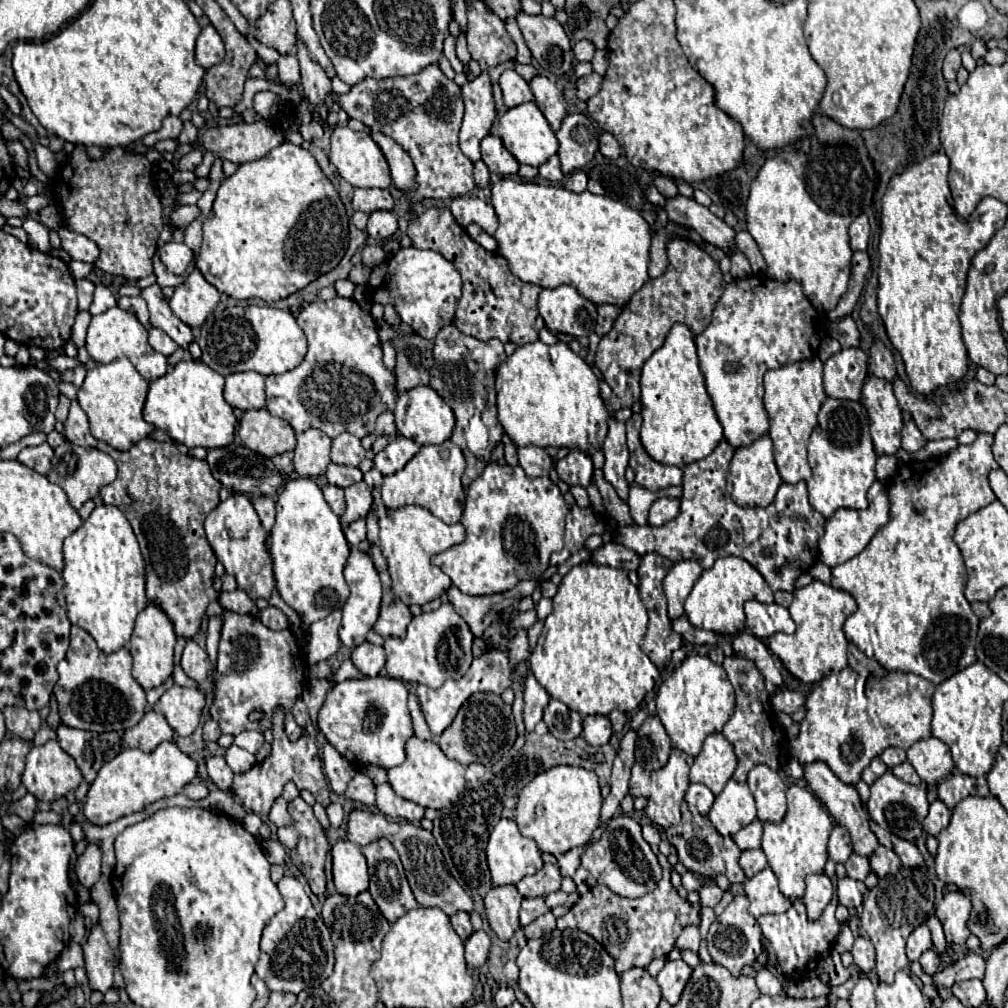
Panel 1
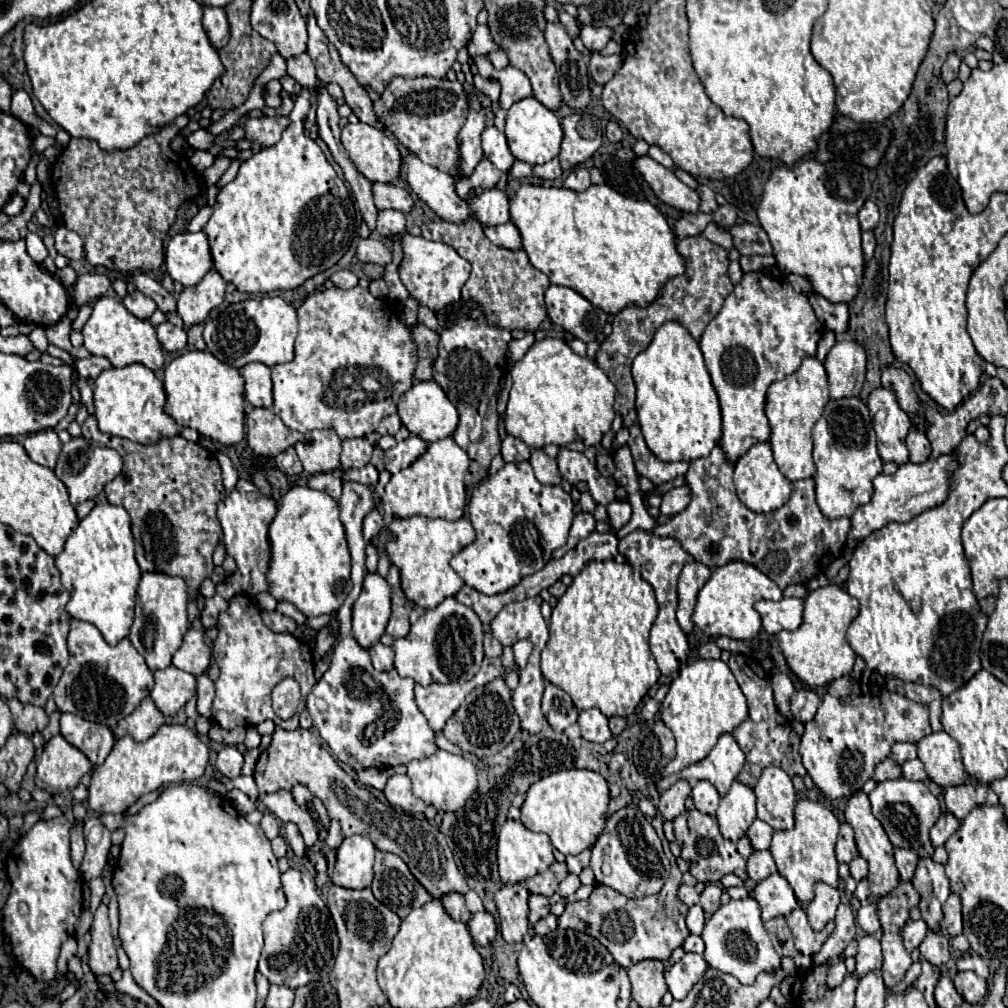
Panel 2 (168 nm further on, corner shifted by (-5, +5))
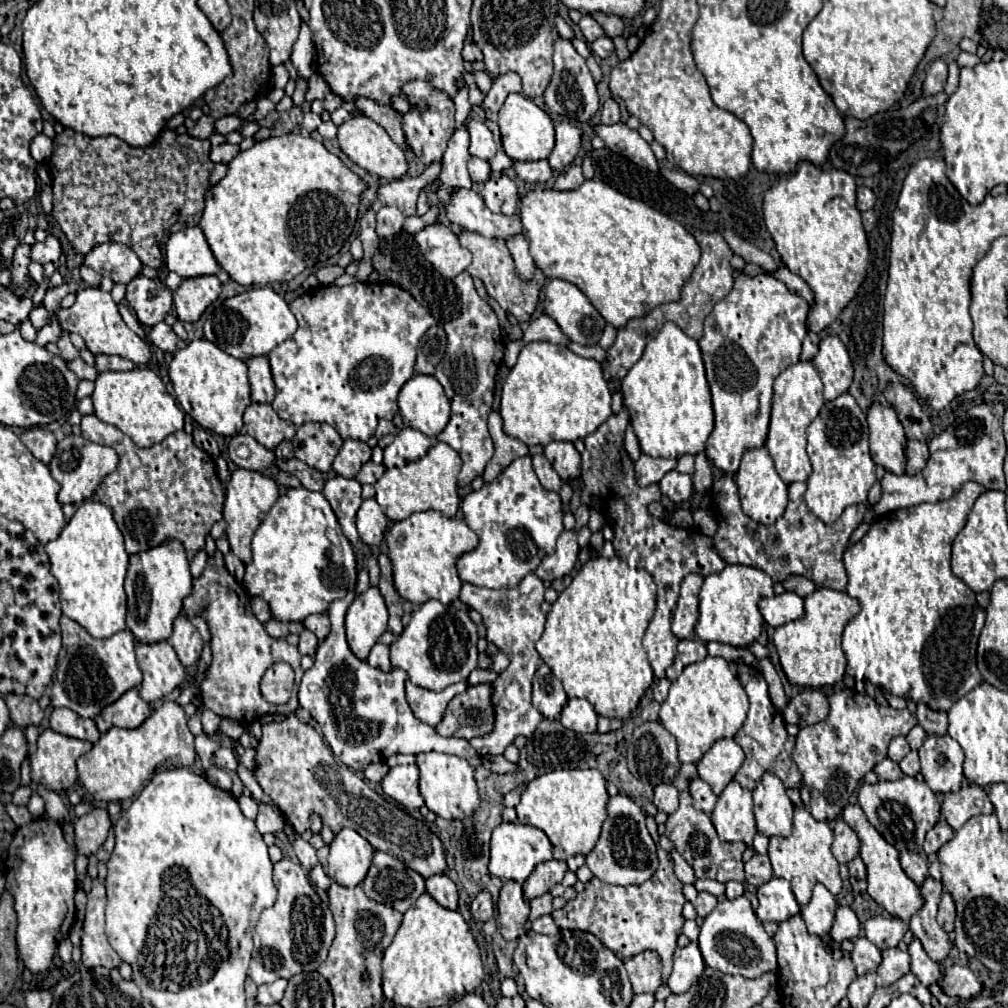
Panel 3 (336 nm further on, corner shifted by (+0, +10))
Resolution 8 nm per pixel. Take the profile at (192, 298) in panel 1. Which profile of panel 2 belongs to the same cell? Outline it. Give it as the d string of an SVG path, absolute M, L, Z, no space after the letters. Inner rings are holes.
M209 270L205 278L185 288L177 298L177 314L183 318L185 326L203 322L213 308L217 308L225 298L225 280L217 270Z

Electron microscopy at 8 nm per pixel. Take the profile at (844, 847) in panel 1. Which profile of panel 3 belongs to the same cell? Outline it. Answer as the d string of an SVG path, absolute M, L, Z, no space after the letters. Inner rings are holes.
M836 819L834 823L834 843L832 843L832 855L838 863L848 863L860 853L860 841L856 833L844 823L844 819Z

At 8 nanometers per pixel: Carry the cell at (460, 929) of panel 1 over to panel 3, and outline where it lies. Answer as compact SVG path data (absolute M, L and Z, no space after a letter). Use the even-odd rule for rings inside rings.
M434 875L432 879L426 879L426 891L446 909L456 911L458 909L458 891L450 877L446 875Z

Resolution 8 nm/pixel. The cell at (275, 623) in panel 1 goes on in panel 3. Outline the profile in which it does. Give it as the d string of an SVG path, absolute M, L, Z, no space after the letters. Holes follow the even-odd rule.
M276 619L266 621L266 623L264 623L264 629L268 631L268 635L272 635L272 637L282 637L282 639L284 639L288 633L292 633L288 621L276 621Z

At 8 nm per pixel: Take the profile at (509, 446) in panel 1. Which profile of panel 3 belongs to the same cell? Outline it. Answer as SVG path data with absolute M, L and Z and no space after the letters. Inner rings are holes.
M492 413L488 421L490 421L488 429L490 429L496 453L490 459L490 463L486 465L486 471L484 471L484 481L486 483L492 481L504 467L508 467L508 463L512 463L514 459L524 457L528 453L528 445L526 443L522 443L520 439L514 439L514 437L504 433L500 413Z

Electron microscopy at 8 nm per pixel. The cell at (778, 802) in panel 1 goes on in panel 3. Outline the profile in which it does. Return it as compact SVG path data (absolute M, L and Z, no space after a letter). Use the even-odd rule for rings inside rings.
M764 773L754 793L754 815L756 827L762 835L790 835L792 833L792 811L794 805L786 795L786 787L772 773Z

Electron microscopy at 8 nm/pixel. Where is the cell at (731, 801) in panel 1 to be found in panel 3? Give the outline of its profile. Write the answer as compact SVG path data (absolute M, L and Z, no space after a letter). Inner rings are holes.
M730 781L718 795L718 803L712 811L712 825L722 841L744 841L746 845L752 845L756 835L752 793L742 789L738 781Z

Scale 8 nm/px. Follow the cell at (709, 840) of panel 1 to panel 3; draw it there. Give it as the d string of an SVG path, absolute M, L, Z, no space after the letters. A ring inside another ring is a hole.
M688 791L680 793L680 807L666 821L666 837L674 843L674 849L686 859L686 863L694 869L696 877L716 879L720 883L726 881L744 881L744 861L742 853L746 849L744 843L726 843L716 835L710 817L704 811L692 807L692 797Z

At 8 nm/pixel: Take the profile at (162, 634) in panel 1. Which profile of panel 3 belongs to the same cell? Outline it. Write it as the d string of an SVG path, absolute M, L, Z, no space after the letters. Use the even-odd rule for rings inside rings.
M168 541L152 551L130 557L130 567L124 583L128 595L128 615L126 625L144 645L154 645L166 641L172 633L172 623L182 611L182 599L192 593L190 563L184 555L184 547L176 541Z

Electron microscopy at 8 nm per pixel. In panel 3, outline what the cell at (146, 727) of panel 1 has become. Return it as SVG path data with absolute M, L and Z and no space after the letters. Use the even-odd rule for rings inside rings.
M132 689L126 691L116 703L112 703L112 707L106 707L96 717L96 725L102 733L106 733L112 727L136 729L144 723L144 719L150 717L150 713L150 705L144 703L144 699L140 699L138 689Z

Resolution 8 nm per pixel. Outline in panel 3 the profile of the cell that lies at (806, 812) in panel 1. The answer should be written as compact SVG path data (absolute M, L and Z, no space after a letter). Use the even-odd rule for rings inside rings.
M806 807L794 809L794 831L790 837L770 837L768 857L776 877L788 879L792 891L800 905L806 905L816 883L824 883L832 895L838 895L842 889L842 877L838 873L838 861L830 853L834 833L826 821L816 821Z

